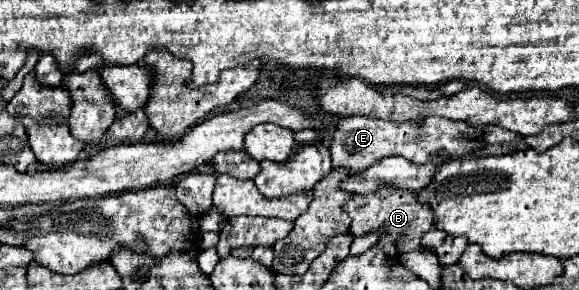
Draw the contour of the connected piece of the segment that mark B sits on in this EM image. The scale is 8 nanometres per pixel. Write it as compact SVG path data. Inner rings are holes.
M384 186L376 194L366 194L366 196L356 194L350 202L344 204L344 210L352 218L350 232L354 236L366 236L370 232L378 232L380 240L376 246L388 258L396 258L400 250L418 250L422 236L432 228L432 222L434 222L434 214L430 206L420 204L414 198L414 192L398 190L392 186Z

